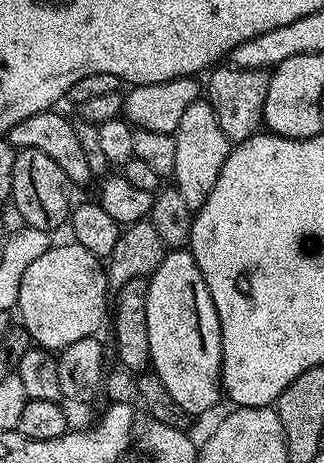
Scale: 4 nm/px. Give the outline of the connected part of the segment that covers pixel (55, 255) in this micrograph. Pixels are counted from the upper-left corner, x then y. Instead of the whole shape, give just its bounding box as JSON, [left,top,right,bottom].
[17,242,110,352]

